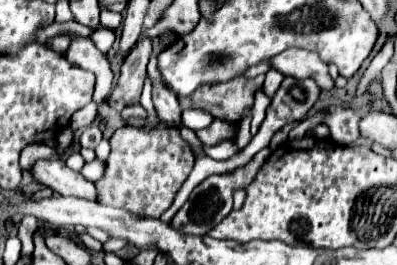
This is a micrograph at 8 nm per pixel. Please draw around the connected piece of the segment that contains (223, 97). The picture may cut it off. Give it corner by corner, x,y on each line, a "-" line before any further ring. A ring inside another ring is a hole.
265,76
257,78
233,78
229,82
219,82
217,86
201,86
193,98
177,98
181,110
201,108
209,112
213,118
219,118
231,126
237,126
245,110
253,106
253,94
263,86

